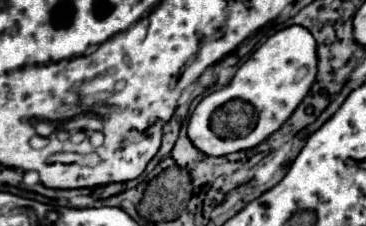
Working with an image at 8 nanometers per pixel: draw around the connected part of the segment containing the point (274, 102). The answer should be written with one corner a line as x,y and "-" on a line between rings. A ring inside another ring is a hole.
289,26
285,30
279,30
251,54
251,58
235,72
227,86
207,94
197,104
187,126
189,140
193,142
195,148
209,156
225,156
231,152
255,148
257,144
267,140
277,128
281,128
281,124
293,114
293,110
307,96
315,80
315,74
317,74
317,42
311,36
311,32
305,30
303,26

